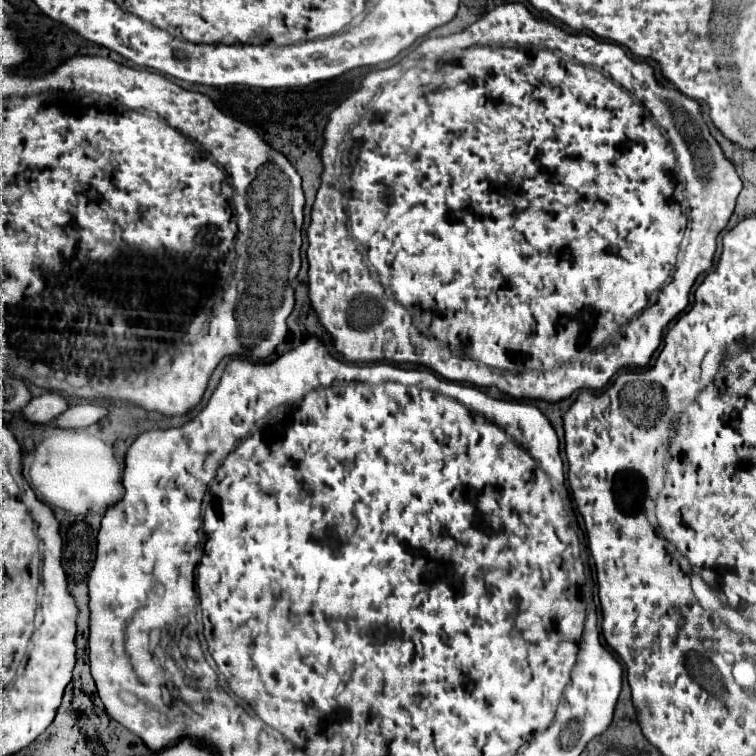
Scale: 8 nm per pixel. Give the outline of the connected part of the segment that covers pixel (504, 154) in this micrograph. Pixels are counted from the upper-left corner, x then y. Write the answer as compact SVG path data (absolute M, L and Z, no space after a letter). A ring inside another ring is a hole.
M522 4L498 6L460 34L446 38L426 37L395 65L368 74L358 90L330 114L324 140L322 186L316 196L308 228L308 286L312 308L324 328L332 334L336 350L350 362L422 364L446 380L468 382L482 388L496 386L512 398L560 402L576 390L606 388L610 378L622 366L646 366L654 350L660 346L664 326L688 306L688 294L696 278L712 268L716 236L726 228L742 190L742 182L738 180L734 166L724 158L718 142L712 138L696 100L678 94L674 88L660 86L654 78L654 70L644 62L628 58L618 44L600 42L588 34L564 32L558 26L532 16ZM384 84L384 94L374 96ZM688 220L688 244L680 250ZM584 336L586 360L578 356Z

